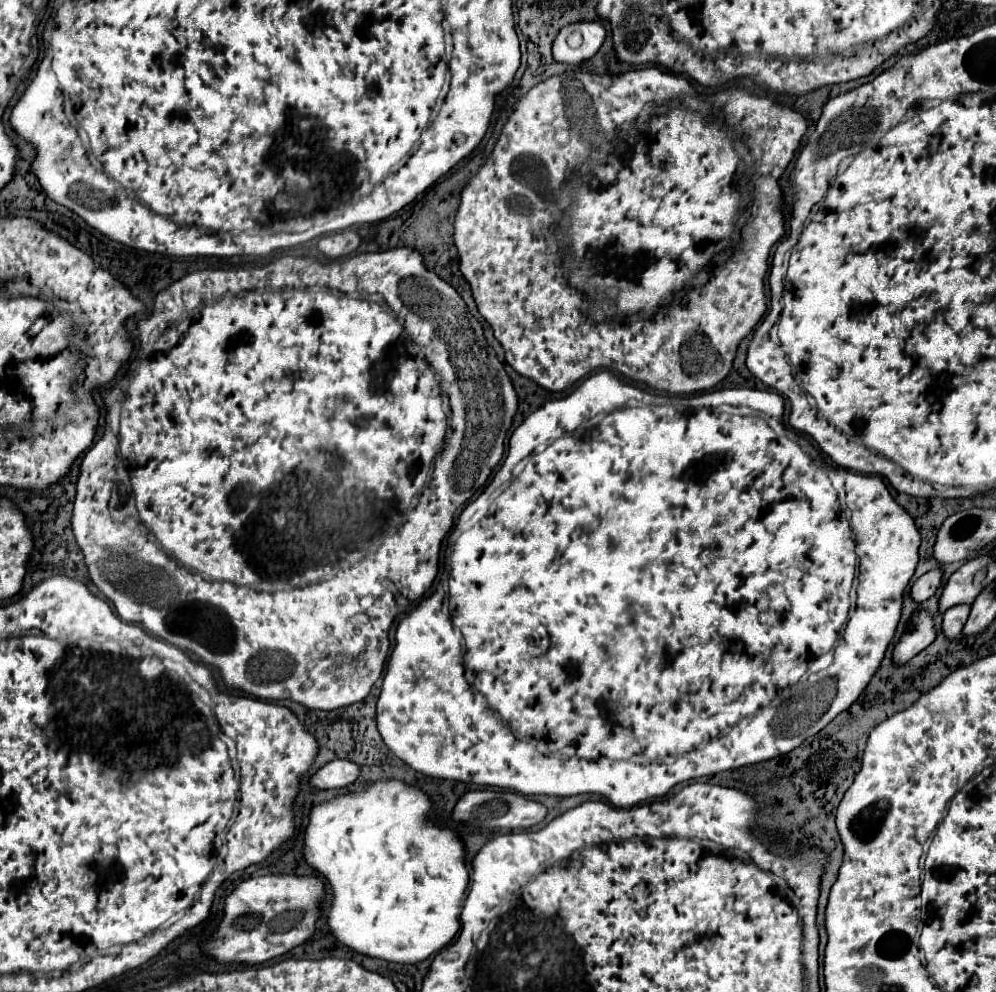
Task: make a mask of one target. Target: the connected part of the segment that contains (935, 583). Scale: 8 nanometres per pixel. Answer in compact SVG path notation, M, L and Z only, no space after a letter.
M932 569L912 585L910 595L914 601L926 601L928 597L932 597L936 593L940 583L942 583L942 569Z

